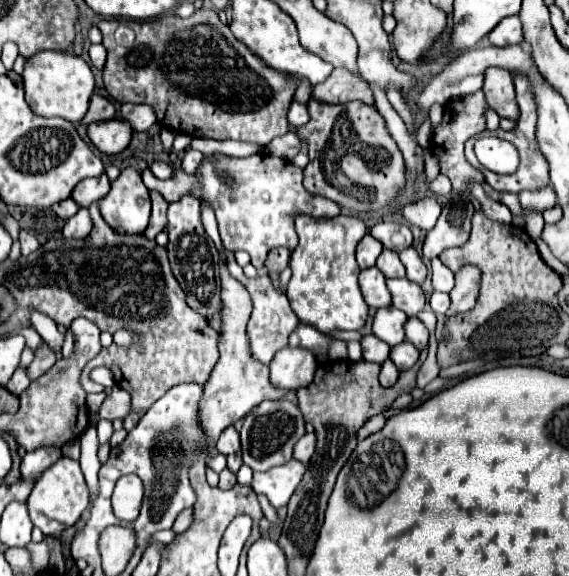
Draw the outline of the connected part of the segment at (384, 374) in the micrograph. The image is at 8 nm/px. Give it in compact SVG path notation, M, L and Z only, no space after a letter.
M388 359L386 363L382 363L382 371L380 371L380 383L384 385L384 387L392 387L396 381L398 381L398 375L400 375L400 371L396 369L396 365Z

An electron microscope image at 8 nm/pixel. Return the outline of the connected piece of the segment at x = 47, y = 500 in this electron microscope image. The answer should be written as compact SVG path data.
M60 457L54 465L50 465L38 479L28 497L28 511L32 523L46 537L60 537L66 527L72 527L88 507L88 487L84 475L80 471L80 463L70 457Z

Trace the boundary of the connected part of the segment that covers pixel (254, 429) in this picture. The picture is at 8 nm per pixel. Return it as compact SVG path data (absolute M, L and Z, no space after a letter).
M288 399L262 401L250 415L246 415L240 437L242 437L242 459L252 471L266 471L280 463L292 459L292 449L296 441L304 435L304 417L300 409Z

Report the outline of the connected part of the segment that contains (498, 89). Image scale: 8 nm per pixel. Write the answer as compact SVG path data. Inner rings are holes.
M490 67L486 71L482 91L486 95L486 103L490 109L494 109L500 117L518 121L520 109L516 103L516 93L514 93L510 71L500 69L500 67Z

